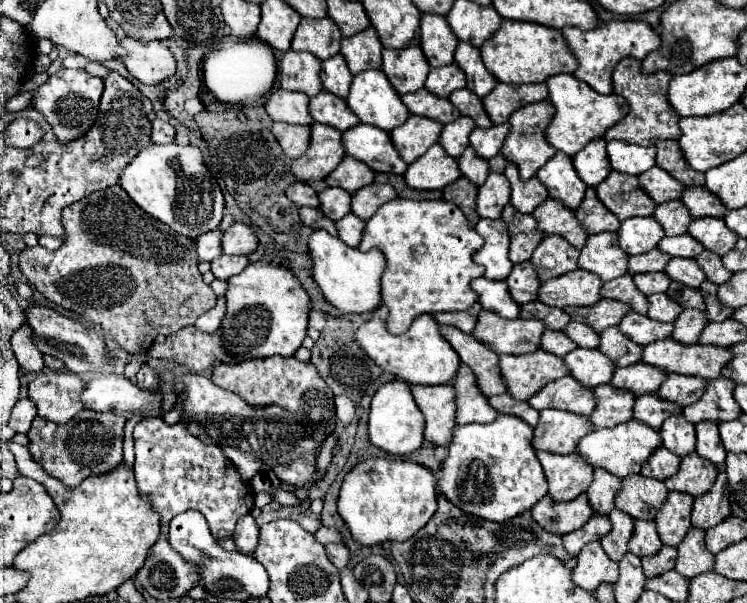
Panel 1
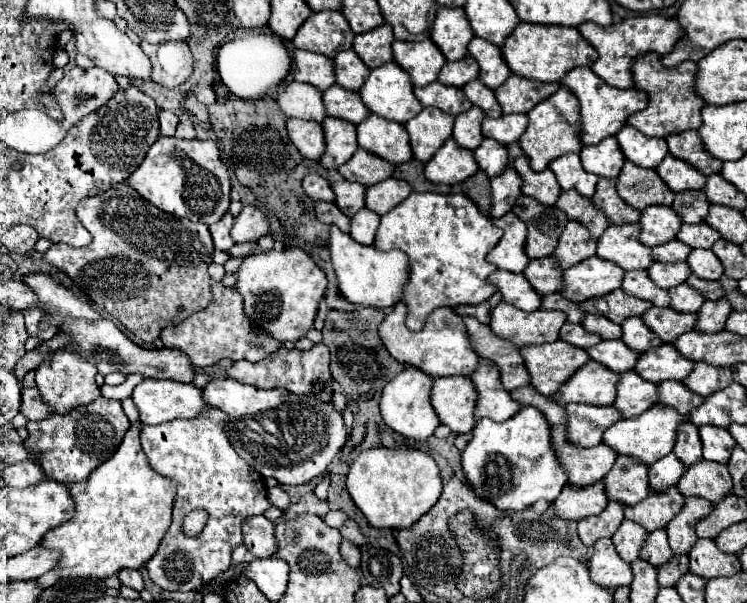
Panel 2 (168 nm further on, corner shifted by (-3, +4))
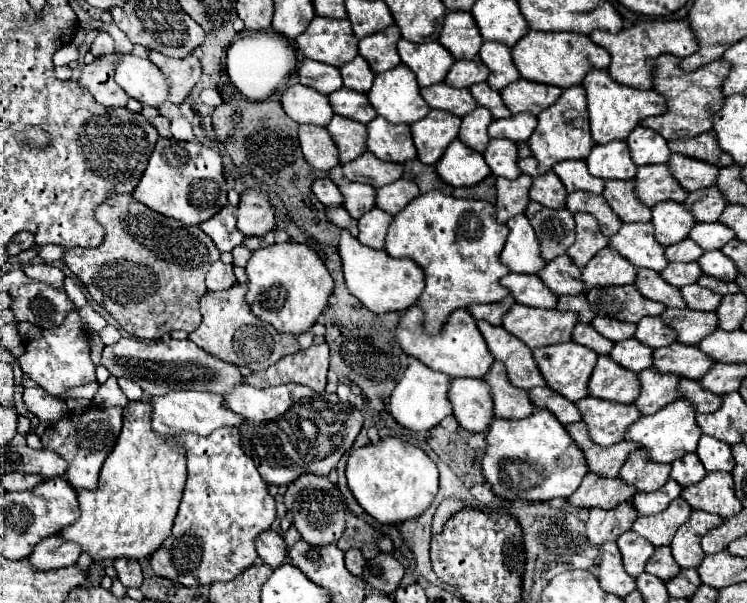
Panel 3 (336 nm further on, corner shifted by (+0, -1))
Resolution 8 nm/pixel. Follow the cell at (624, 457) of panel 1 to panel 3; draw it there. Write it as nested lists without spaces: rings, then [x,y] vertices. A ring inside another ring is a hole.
[[[676,400],[652,416],[642,416],[626,432],[626,440],[638,442],[642,448],[650,452],[650,458],[656,462],[674,462],[690,452],[696,452],[700,436],[702,430],[696,424],[696,410],[686,400]]]

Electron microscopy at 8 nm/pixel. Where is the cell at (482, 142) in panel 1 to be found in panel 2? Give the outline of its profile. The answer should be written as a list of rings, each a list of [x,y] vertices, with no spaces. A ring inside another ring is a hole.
[[[523,113],[517,115],[503,115],[497,119],[485,117],[481,123],[483,137],[495,139],[501,145],[509,145],[521,137],[521,133],[527,129],[527,117]]]

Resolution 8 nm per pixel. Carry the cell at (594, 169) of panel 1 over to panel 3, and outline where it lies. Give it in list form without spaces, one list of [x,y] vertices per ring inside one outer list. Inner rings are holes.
[[[614,140],[604,146],[594,146],[586,158],[592,176],[610,180],[632,180],[636,178],[636,164],[630,158],[630,150],[624,140]]]

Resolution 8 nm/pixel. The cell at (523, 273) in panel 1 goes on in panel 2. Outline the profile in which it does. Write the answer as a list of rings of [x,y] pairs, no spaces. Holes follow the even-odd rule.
[[[553,257],[531,259],[529,265],[525,267],[523,275],[525,275],[525,279],[533,285],[533,289],[541,297],[561,289],[561,275],[563,275],[563,271],[557,269],[557,263],[555,263]]]

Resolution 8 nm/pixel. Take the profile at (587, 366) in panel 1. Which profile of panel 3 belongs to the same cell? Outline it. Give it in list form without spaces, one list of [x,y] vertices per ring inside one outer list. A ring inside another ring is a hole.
[[[628,338],[628,340],[616,342],[610,356],[620,366],[626,366],[628,370],[634,370],[634,372],[642,372],[642,370],[652,366],[654,350],[646,344],[642,344],[640,340],[636,340],[636,338]]]

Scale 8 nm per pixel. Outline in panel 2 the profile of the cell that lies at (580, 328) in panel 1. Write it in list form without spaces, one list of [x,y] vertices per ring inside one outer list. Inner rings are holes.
[[[587,315],[583,319],[583,329],[589,333],[597,333],[601,339],[619,339],[621,337],[621,325],[611,323],[609,319],[601,317],[601,315]]]

